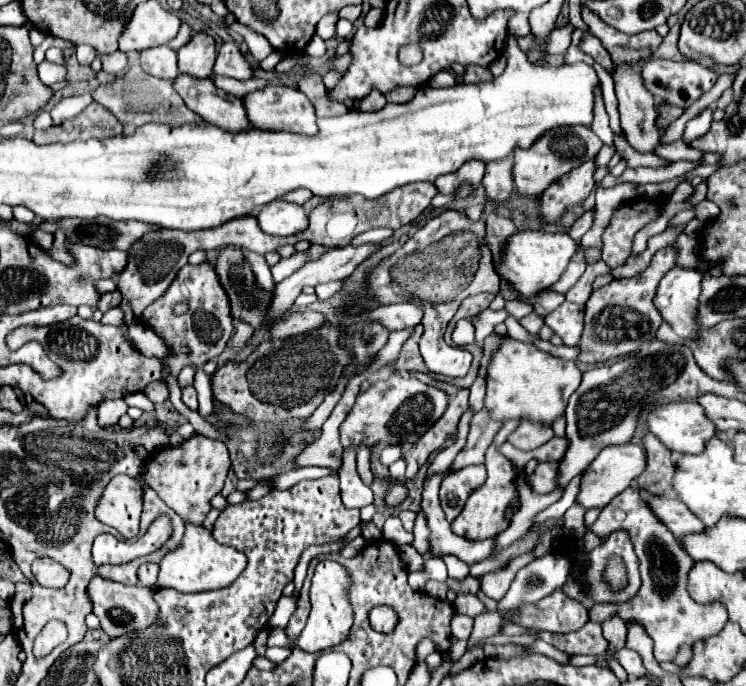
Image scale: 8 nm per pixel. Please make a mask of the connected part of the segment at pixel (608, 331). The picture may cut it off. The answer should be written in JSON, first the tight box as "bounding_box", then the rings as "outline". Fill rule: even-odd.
{"bounding_box":[576,246,676,364],"outline":[[[668,246],[664,250],[658,250],[652,256],[648,268],[644,272],[640,272],[640,276],[618,278],[602,288],[592,290],[592,296],[584,308],[584,312],[586,312],[584,332],[582,332],[580,344],[576,346],[580,350],[578,362],[606,364],[612,358],[620,358],[620,356],[638,352],[646,340],[656,338],[656,330],[662,324],[662,316],[654,308],[652,300],[654,300],[660,278],[674,266],[674,258],[676,258],[676,248]]]}

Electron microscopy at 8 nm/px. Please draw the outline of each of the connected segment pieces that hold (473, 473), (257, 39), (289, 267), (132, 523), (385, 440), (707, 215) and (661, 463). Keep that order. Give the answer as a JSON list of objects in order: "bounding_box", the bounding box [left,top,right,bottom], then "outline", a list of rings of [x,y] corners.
[{"bounding_box":[440,466,486,522],"outline":[[[466,466],[464,470],[456,470],[444,476],[440,484],[440,504],[450,522],[462,512],[468,494],[474,488],[478,488],[484,480],[486,480],[484,466]]]},{"bounding_box":[234,22,274,62],"outline":[[[234,22],[234,30],[236,30],[238,34],[242,34],[242,36],[244,36],[246,44],[248,44],[248,50],[250,50],[250,54],[254,56],[254,60],[256,60],[256,62],[262,62],[268,54],[272,54],[272,52],[274,52],[274,48],[270,46],[270,42],[268,42],[264,36],[260,36],[260,34],[252,32],[250,28],[246,28],[246,26],[242,26],[242,24]]]},{"bounding_box":[272,246,327,282],"outline":[[[312,246],[310,252],[298,252],[298,254],[294,254],[292,258],[282,258],[276,266],[272,266],[272,276],[274,276],[274,280],[276,280],[276,282],[282,282],[284,278],[292,276],[300,266],[304,266],[308,260],[320,258],[327,250],[324,246],[320,246],[320,248]]]},{"bounding_box":[96,476,142,538],"outline":[[[114,476],[114,480],[106,486],[102,498],[98,500],[96,518],[106,526],[116,528],[124,538],[136,538],[138,522],[142,512],[142,486],[140,480],[132,480],[130,476]]]},{"bounding_box":[340,374,446,446],"outline":[[[392,374],[386,382],[376,382],[368,392],[360,392],[356,404],[340,426],[340,442],[348,446],[374,444],[404,444],[416,442],[446,410],[446,394],[438,388],[426,386],[416,378]]]},{"bounding_box":[694,199,720,221],"outline":[[[707,199],[697,204],[694,209],[696,213],[696,218],[701,221],[713,219],[718,216],[718,214],[720,214],[720,208],[715,203]]]},{"bounding_box":[636,434,674,496],"outline":[[[646,434],[642,438],[642,448],[646,452],[646,470],[638,476],[636,486],[644,488],[650,494],[662,496],[670,490],[674,474],[672,452],[654,434]]]}]

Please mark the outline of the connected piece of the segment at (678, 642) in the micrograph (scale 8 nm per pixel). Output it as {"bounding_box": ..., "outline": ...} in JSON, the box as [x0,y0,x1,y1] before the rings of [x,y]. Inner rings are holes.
{"bounding_box":[590,488,728,662],"outline":[[[626,488],[624,492],[620,492],[592,524],[592,532],[602,540],[602,544],[606,542],[606,536],[610,536],[616,530],[626,530],[634,544],[634,552],[640,560],[642,586],[640,592],[628,602],[596,604],[596,608],[590,610],[590,620],[602,622],[608,616],[618,614],[626,622],[632,620],[642,624],[654,640],[654,656],[658,662],[674,662],[682,646],[692,648],[696,640],[704,640],[722,630],[724,622],[728,620],[726,610],[710,610],[706,604],[698,604],[688,596],[686,574],[694,562],[680,548],[676,536],[652,514],[648,504],[640,498],[638,490],[634,488]]]}

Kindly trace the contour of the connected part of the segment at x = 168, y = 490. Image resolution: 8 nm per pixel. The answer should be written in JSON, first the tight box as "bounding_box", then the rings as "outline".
{"bounding_box":[142,434,230,524],"outline":[[[194,434],[178,448],[166,448],[152,454],[142,472],[142,480],[158,492],[158,496],[182,516],[182,520],[190,520],[192,524],[202,524],[208,512],[212,510],[210,500],[222,490],[226,474],[230,470],[230,456],[224,442],[204,438]]]}

